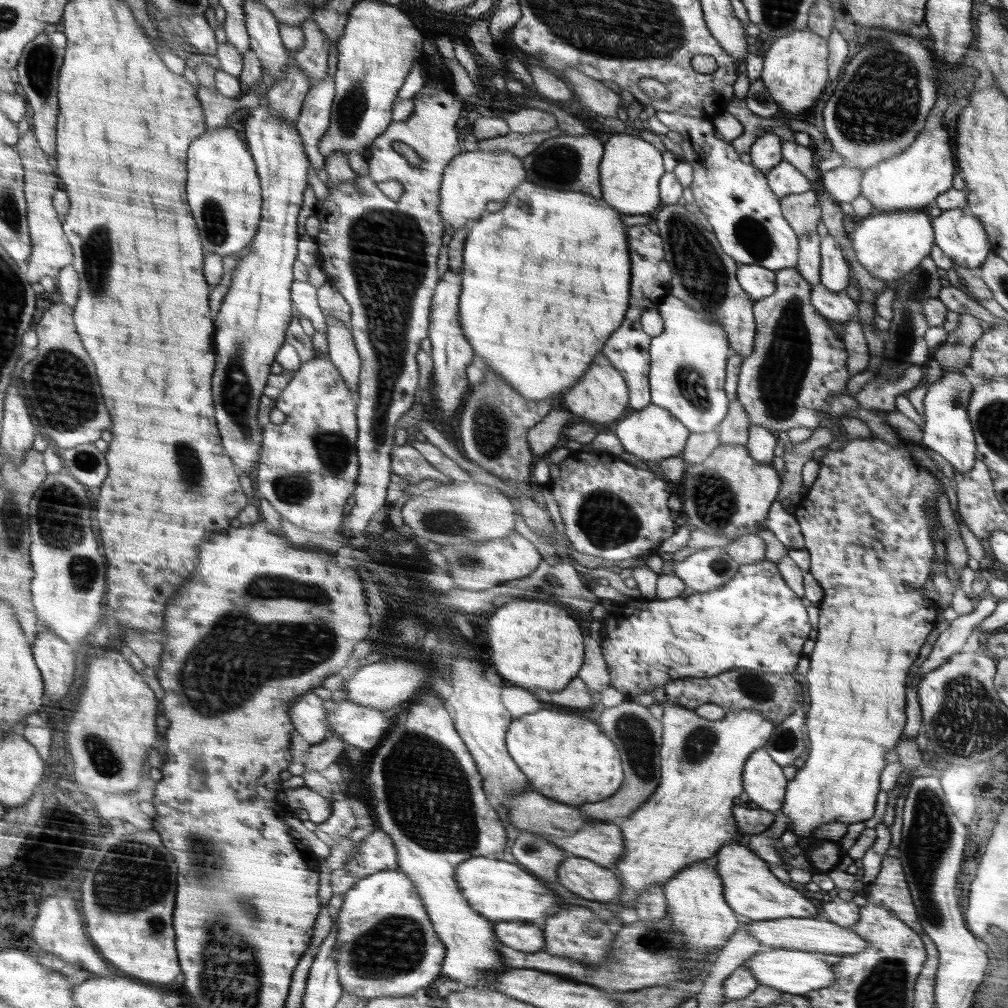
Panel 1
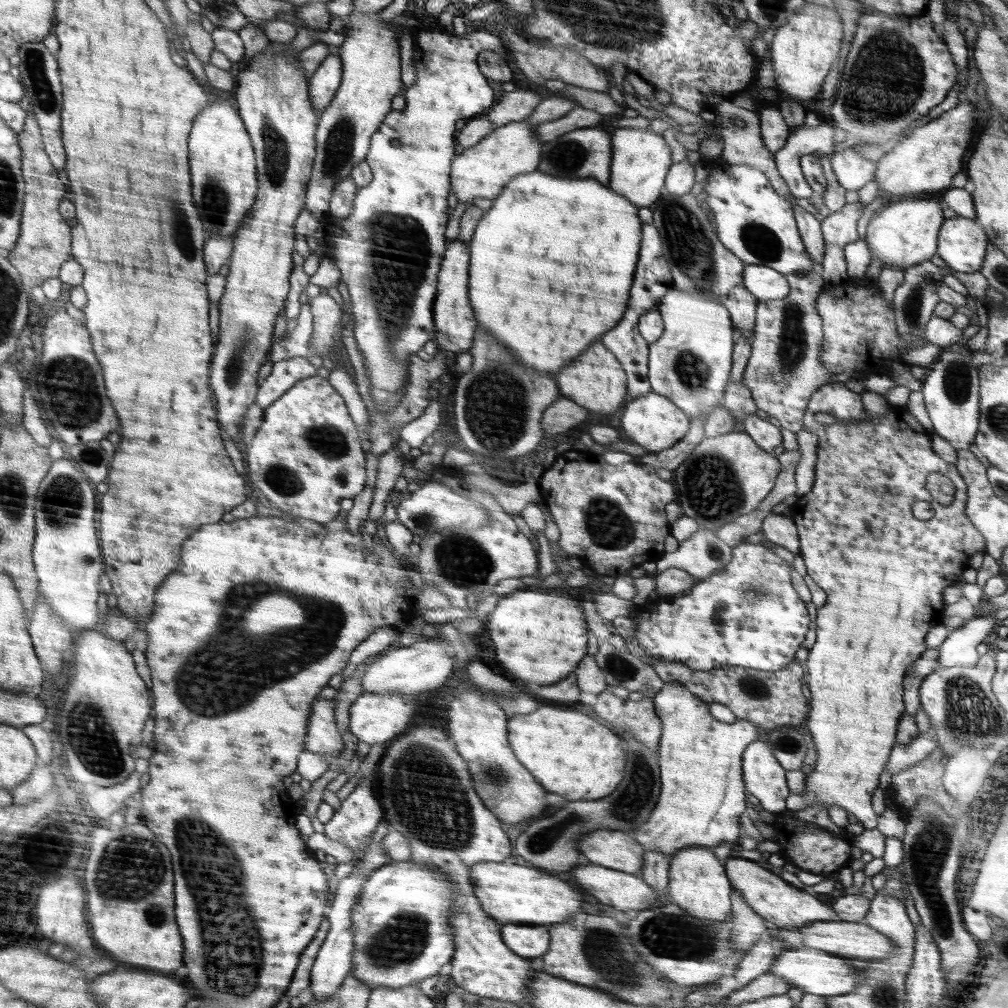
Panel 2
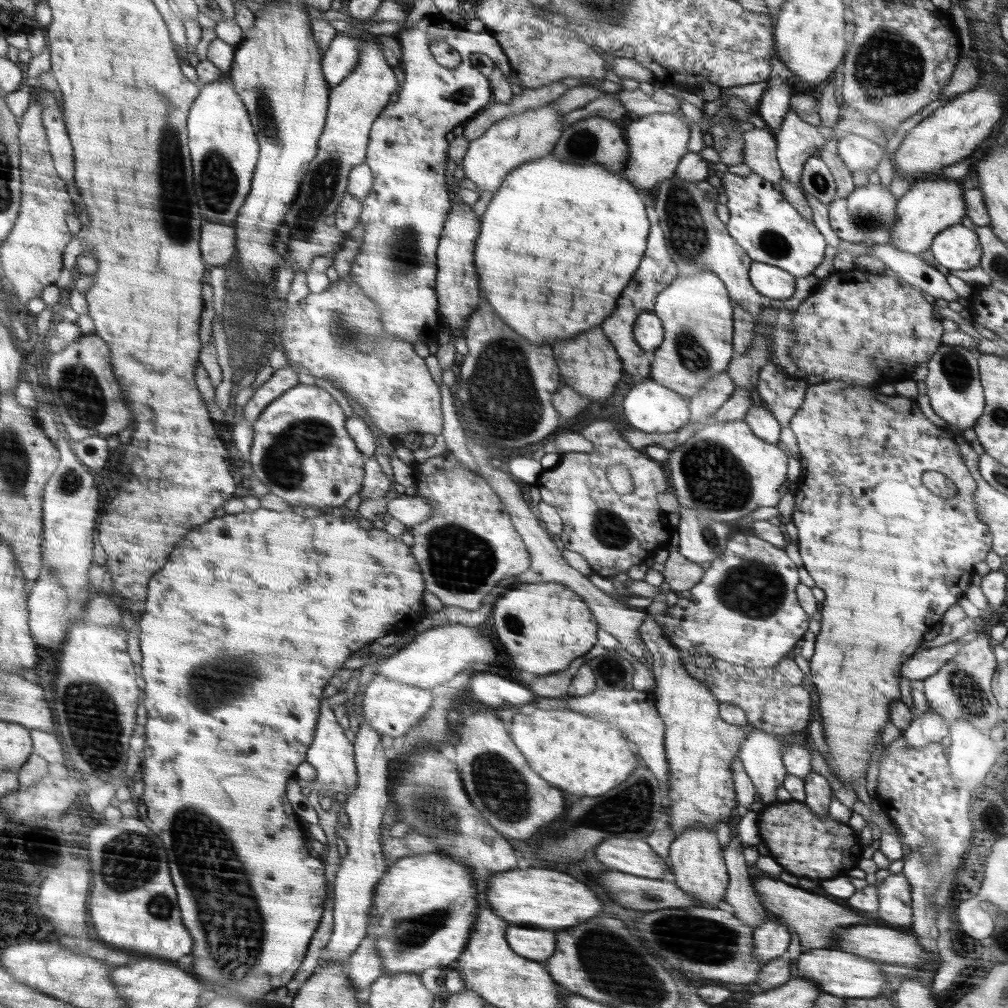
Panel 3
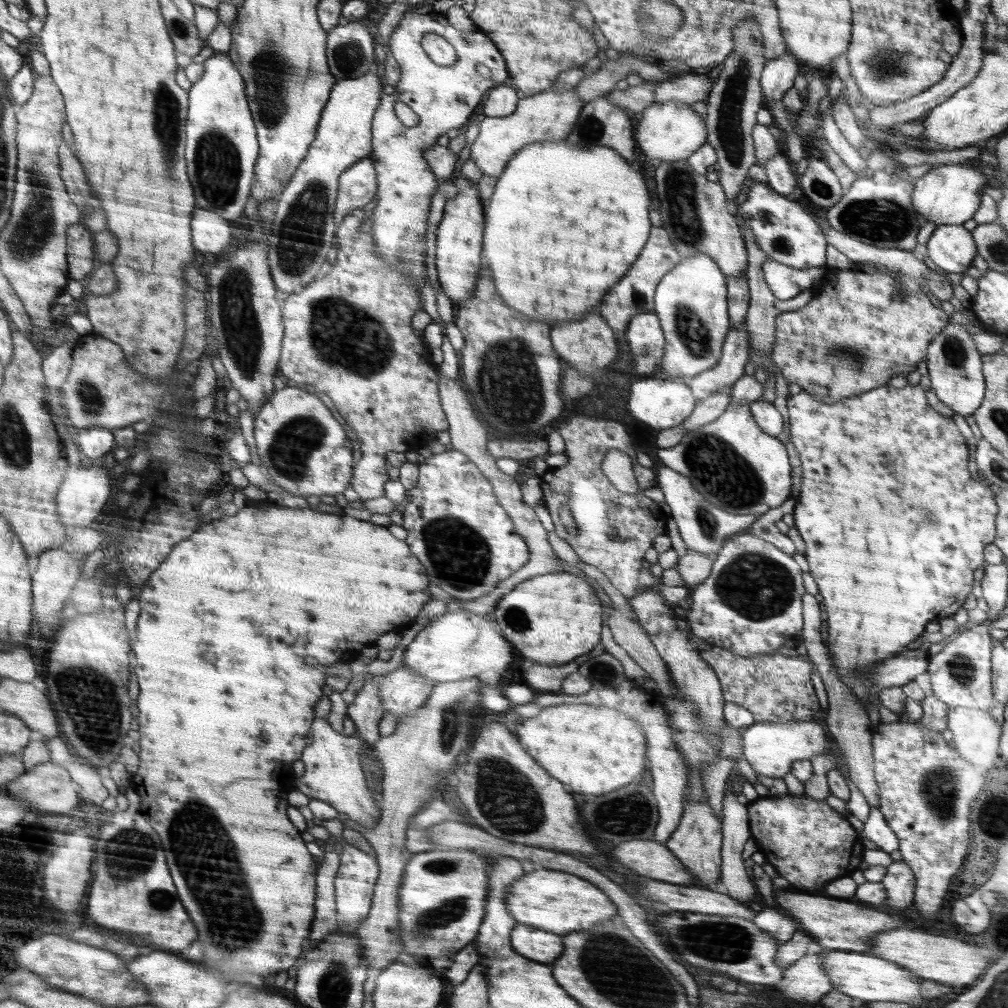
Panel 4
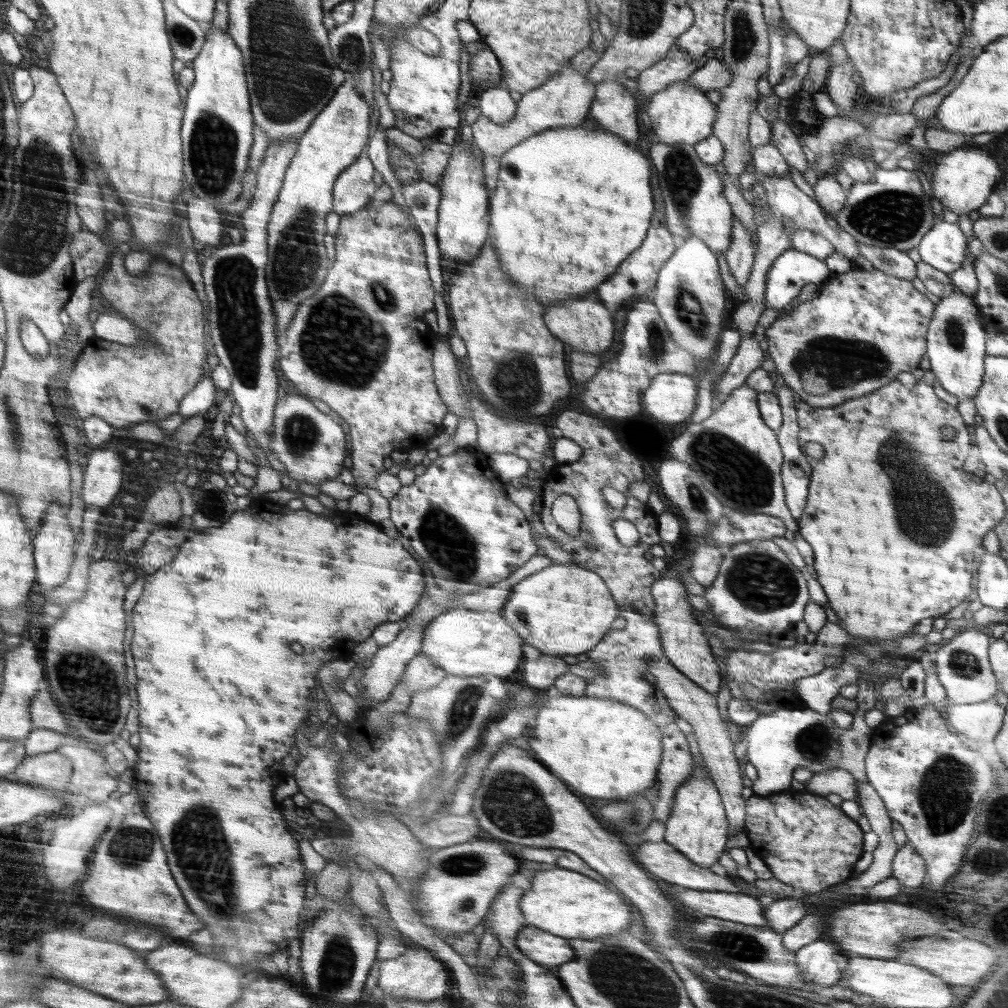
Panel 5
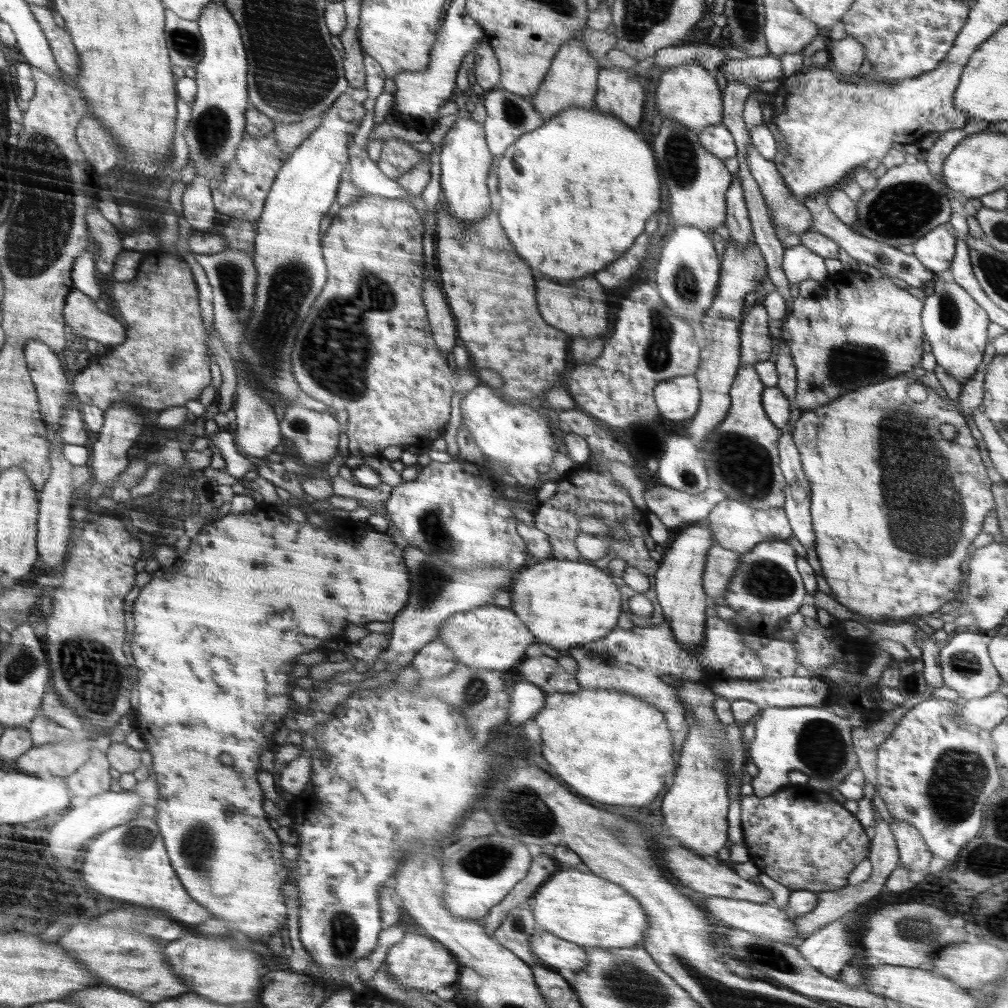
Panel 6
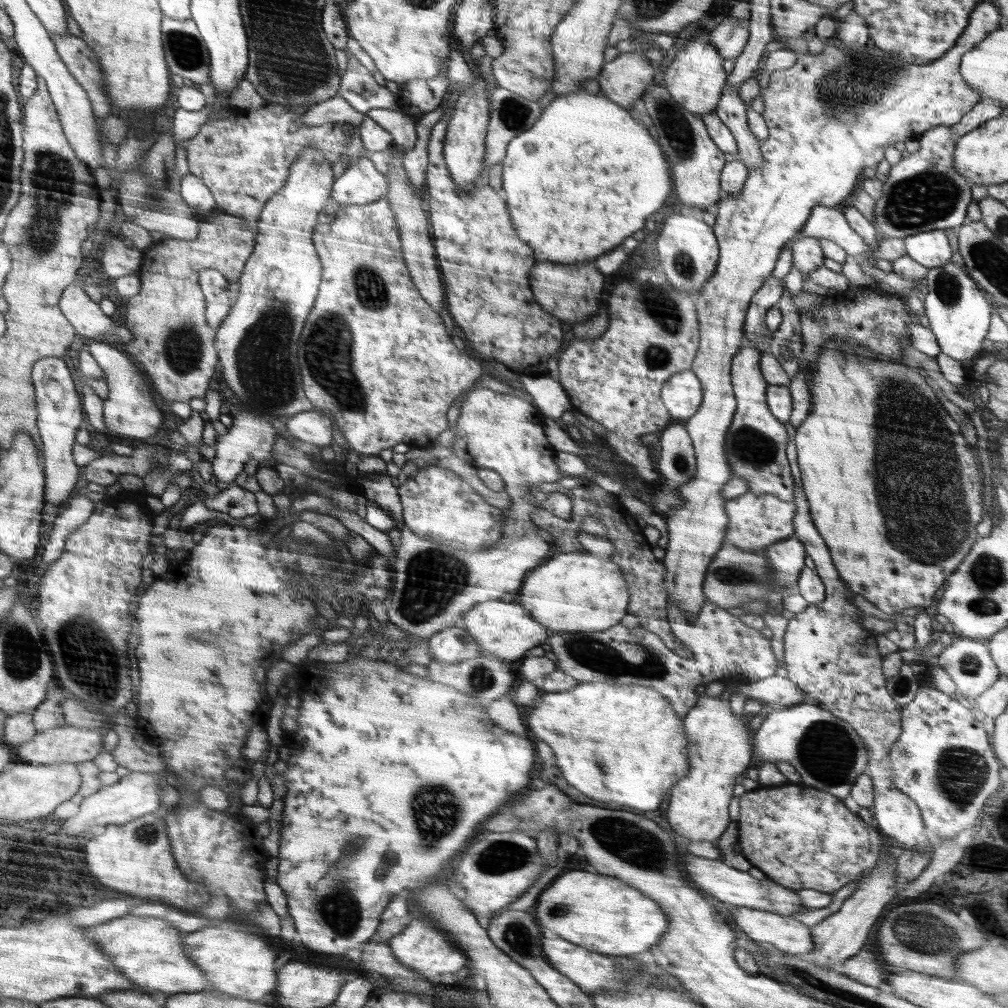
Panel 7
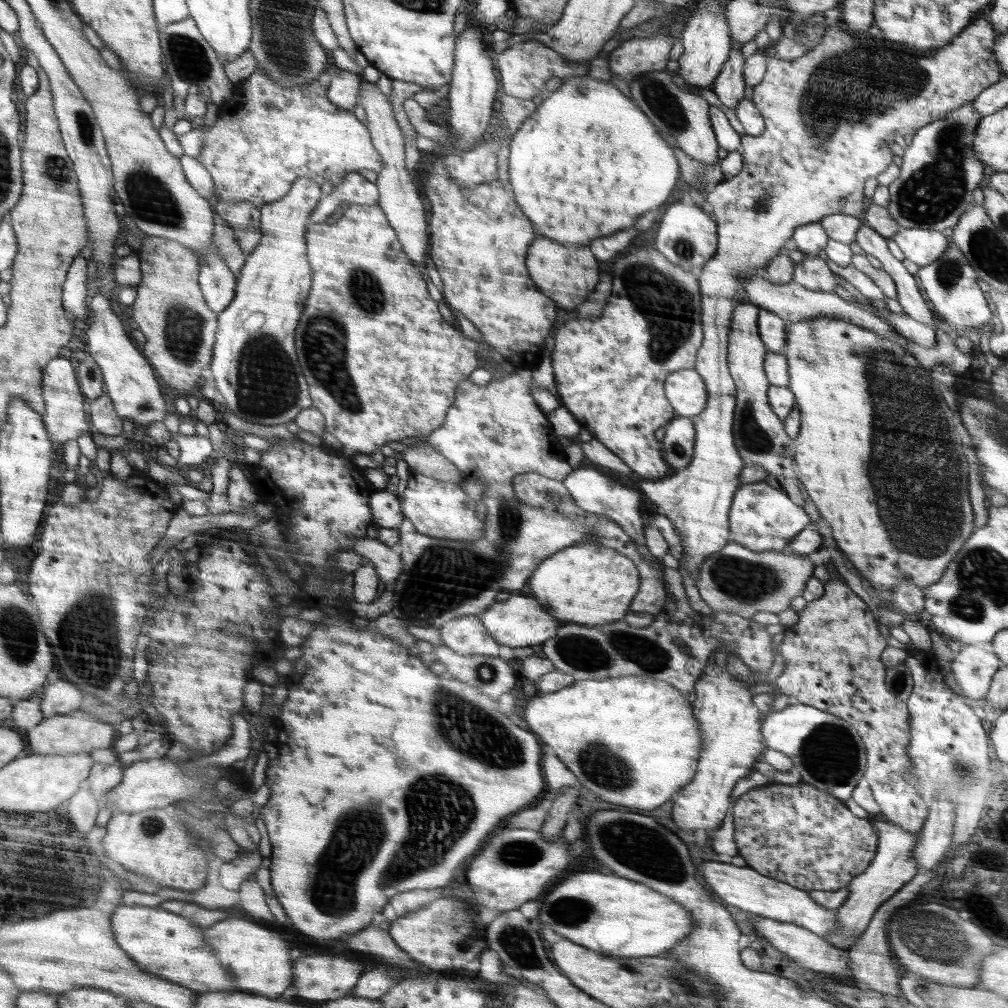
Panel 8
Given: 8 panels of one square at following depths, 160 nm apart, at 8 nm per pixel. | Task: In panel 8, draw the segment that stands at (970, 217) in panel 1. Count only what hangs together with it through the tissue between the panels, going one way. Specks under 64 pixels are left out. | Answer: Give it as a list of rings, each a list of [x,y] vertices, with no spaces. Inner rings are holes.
[[[920,227],[902,229],[891,239],[898,244],[906,259],[921,267],[940,259],[950,244],[939,230]]]

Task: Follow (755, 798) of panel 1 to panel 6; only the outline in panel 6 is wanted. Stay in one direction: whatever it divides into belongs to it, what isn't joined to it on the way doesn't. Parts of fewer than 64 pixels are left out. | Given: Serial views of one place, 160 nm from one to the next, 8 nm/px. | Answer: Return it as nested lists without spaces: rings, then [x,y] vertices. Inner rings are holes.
[[[830,705],[818,708],[817,706],[790,706],[790,708],[770,707],[763,709],[753,721],[755,726],[754,740],[746,742],[749,761],[758,767],[758,775],[751,781],[753,794],[759,797],[770,796],[782,788],[790,785],[790,771],[800,770],[810,779],[823,782],[830,791],[838,786],[852,772],[858,762],[858,756],[852,748],[850,730],[854,728],[848,719],[838,718]]]

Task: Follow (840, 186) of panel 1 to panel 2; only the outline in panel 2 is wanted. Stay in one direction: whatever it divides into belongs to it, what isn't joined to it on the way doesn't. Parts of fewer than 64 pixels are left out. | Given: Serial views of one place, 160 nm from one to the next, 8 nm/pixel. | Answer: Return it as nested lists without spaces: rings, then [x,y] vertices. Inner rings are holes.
[[[853,147],[846,148],[841,152],[834,152],[831,159],[831,166],[838,183],[846,190],[860,190],[870,180],[874,179],[876,164],[867,156],[867,159],[853,150]]]

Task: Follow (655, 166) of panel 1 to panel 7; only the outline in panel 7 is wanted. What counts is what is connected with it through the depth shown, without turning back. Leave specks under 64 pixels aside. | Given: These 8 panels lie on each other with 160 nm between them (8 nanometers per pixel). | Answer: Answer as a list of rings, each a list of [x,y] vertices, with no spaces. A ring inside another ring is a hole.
[[[709,34],[694,37],[668,66],[662,85],[671,93],[671,97],[688,112],[696,115],[710,114],[717,110],[726,86],[727,76],[723,69],[724,59],[718,48],[711,44]]]

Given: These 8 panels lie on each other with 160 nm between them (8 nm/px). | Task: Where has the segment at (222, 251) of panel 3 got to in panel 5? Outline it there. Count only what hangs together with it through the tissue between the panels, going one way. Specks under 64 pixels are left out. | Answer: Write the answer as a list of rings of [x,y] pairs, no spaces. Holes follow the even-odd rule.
[[[192,199],[187,203],[188,224],[192,236],[200,244],[218,246],[222,240],[225,227],[220,223],[221,213],[200,199]]]

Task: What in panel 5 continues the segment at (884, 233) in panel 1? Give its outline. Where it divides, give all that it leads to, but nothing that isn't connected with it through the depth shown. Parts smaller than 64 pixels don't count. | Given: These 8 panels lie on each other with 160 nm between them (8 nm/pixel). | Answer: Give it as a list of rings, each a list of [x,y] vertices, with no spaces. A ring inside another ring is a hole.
[[[964,148],[949,150],[936,166],[934,174],[926,179],[927,190],[933,198],[940,201],[944,208],[954,214],[969,214],[983,207],[992,194],[992,190],[1002,180],[1000,164],[980,148]]]

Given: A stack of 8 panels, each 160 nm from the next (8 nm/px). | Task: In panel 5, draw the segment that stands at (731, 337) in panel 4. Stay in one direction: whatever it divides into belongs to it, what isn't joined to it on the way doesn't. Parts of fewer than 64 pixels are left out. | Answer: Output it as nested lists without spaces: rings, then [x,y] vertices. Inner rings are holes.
[[[760,176],[759,183],[766,191],[766,197],[764,197],[763,202],[766,203],[766,208],[768,208],[768,220],[757,227],[759,245],[756,248],[755,261],[751,268],[750,277],[748,277],[748,283],[744,287],[749,299],[738,307],[737,310],[733,311],[732,320],[730,321],[738,329],[741,338],[750,338],[754,334],[758,318],[760,318],[765,309],[765,288],[772,263],[781,254],[784,254],[785,250],[791,248],[789,236],[792,232],[798,229],[812,229],[812,232],[827,237],[834,245],[835,250],[838,253],[844,254],[846,258],[853,261],[857,256],[861,255],[854,237],[850,236],[845,230],[830,227],[826,223],[825,215],[819,203],[803,191],[800,191],[790,176]]]

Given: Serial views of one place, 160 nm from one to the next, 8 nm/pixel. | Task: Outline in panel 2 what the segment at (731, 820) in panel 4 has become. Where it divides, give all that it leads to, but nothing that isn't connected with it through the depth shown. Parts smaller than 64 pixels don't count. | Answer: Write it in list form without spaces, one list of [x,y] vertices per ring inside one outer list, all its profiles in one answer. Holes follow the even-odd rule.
[[[735,890],[732,891],[732,916],[730,923],[734,926],[732,930],[731,943],[735,948],[747,950],[755,943],[765,937],[769,923],[762,918],[754,909],[748,908],[746,900]]]

